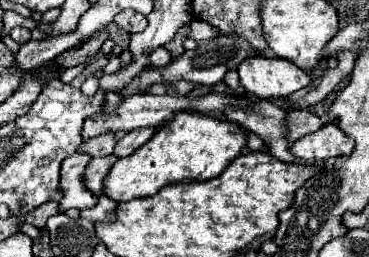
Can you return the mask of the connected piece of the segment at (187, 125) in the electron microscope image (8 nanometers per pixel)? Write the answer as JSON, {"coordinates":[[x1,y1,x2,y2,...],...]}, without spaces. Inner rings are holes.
{"coordinates":[[179,113,177,119,161,125,155,135,133,155,119,159,105,179,105,195,115,201,155,195,167,183,207,181,225,171,225,167,247,147,247,129,233,121,219,121,203,113]]}

